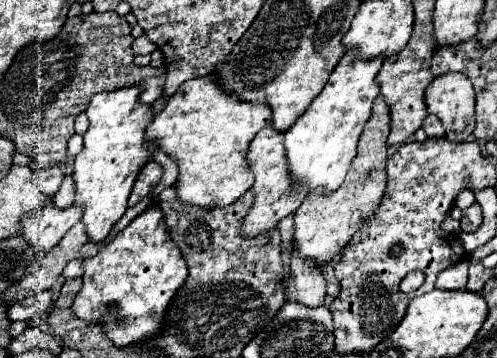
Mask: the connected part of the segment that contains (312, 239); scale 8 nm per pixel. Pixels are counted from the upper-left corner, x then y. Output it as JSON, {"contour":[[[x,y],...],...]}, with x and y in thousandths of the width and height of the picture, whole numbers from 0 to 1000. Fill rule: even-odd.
{"contour":[[[767,268],[751,285],[746,330],[734,346],[734,363],[722,385],[718,436],[702,469],[702,486],[686,525],[678,525],[662,547],[626,542],[594,592],[594,637],[590,637],[590,698],[602,704],[606,721],[630,721],[638,749],[666,732],[694,682],[734,631],[734,615],[751,603],[767,547],[775,536],[775,447],[779,447],[779,374],[783,374],[783,296]]]}

